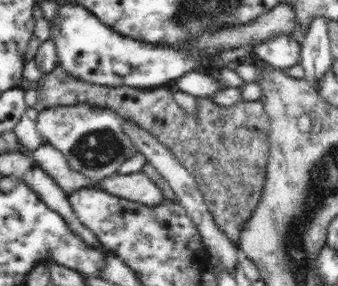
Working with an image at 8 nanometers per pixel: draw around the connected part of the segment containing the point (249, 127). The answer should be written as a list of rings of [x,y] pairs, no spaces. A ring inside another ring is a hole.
[[[58,64],[49,73],[44,74],[40,82],[35,83],[24,78],[19,87],[23,91],[27,88],[33,88],[37,92],[35,109],[38,112],[53,106],[76,106],[83,102],[89,102],[91,105],[117,110],[123,117],[134,121],[142,129],[148,131],[153,137],[165,144],[167,149],[170,149],[183,164],[183,167],[191,172],[199,191],[204,195],[204,202],[209,213],[213,216],[215,224],[237,247],[241,231],[245,228],[245,222],[251,218],[251,214],[261,199],[266,180],[266,165],[270,150],[268,137],[272,129],[263,102],[259,100],[243,101],[225,107],[213,103],[211,99],[197,97],[197,113],[186,115],[173,98],[173,92],[166,88],[141,90],[141,88],[127,86],[110,88],[95,83],[85,83],[69,75]]]

